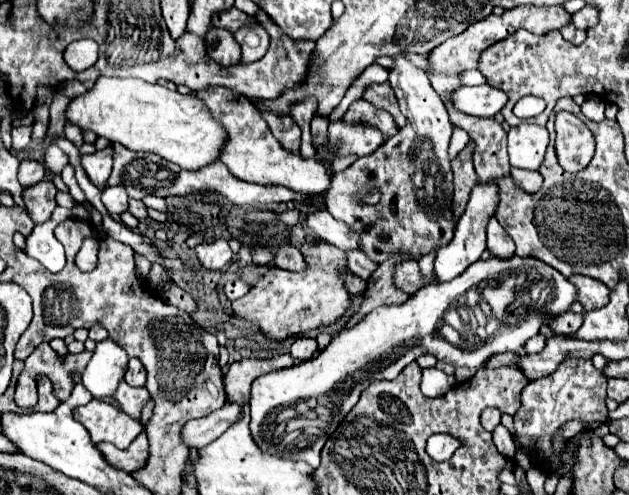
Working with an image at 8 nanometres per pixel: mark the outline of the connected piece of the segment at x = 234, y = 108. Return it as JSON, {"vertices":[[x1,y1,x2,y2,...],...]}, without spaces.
{"vertices":[[206,88,196,92,196,96,212,110,212,116,226,128,228,144,220,160,230,168,234,176,254,184,280,184,302,194,324,194,332,182,332,170,324,166,318,158,304,158,300,152,288,152,272,136,268,124,260,118,260,112,252,106,246,96,236,96,228,88]]}

